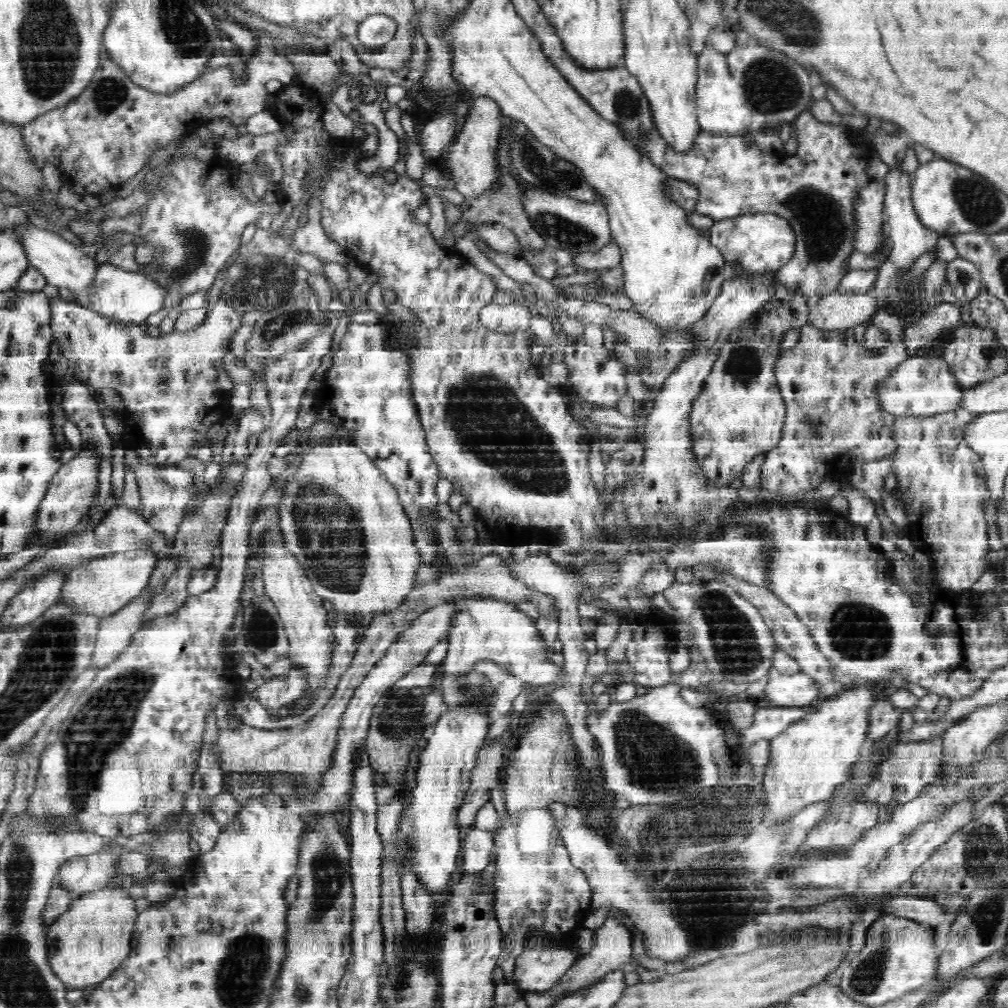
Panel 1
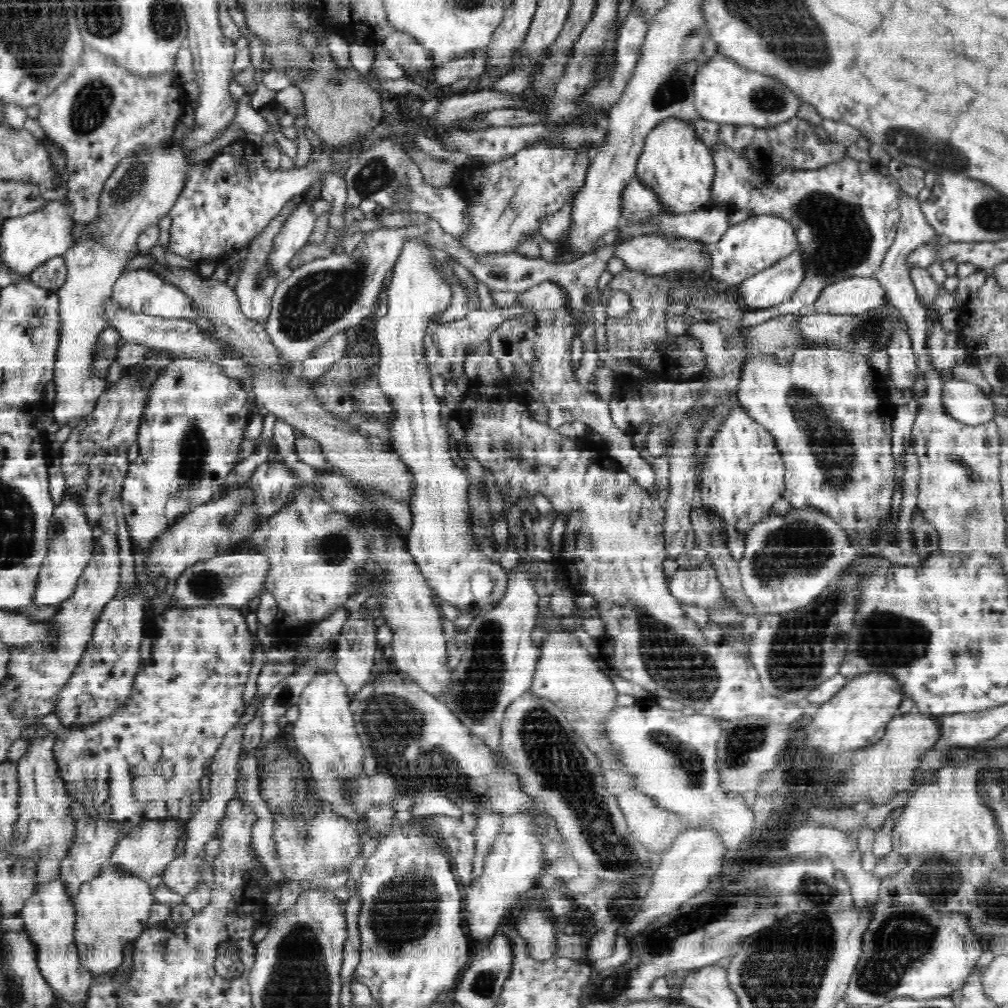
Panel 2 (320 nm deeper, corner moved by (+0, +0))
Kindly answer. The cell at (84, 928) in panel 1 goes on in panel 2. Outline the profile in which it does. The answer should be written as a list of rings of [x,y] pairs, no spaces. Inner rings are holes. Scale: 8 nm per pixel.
[[[104,867],[96,878],[85,882],[72,899],[72,941],[82,967],[95,977],[112,974],[122,964],[126,946],[146,928],[152,904],[155,903],[153,892],[144,879],[122,874],[112,867]]]

